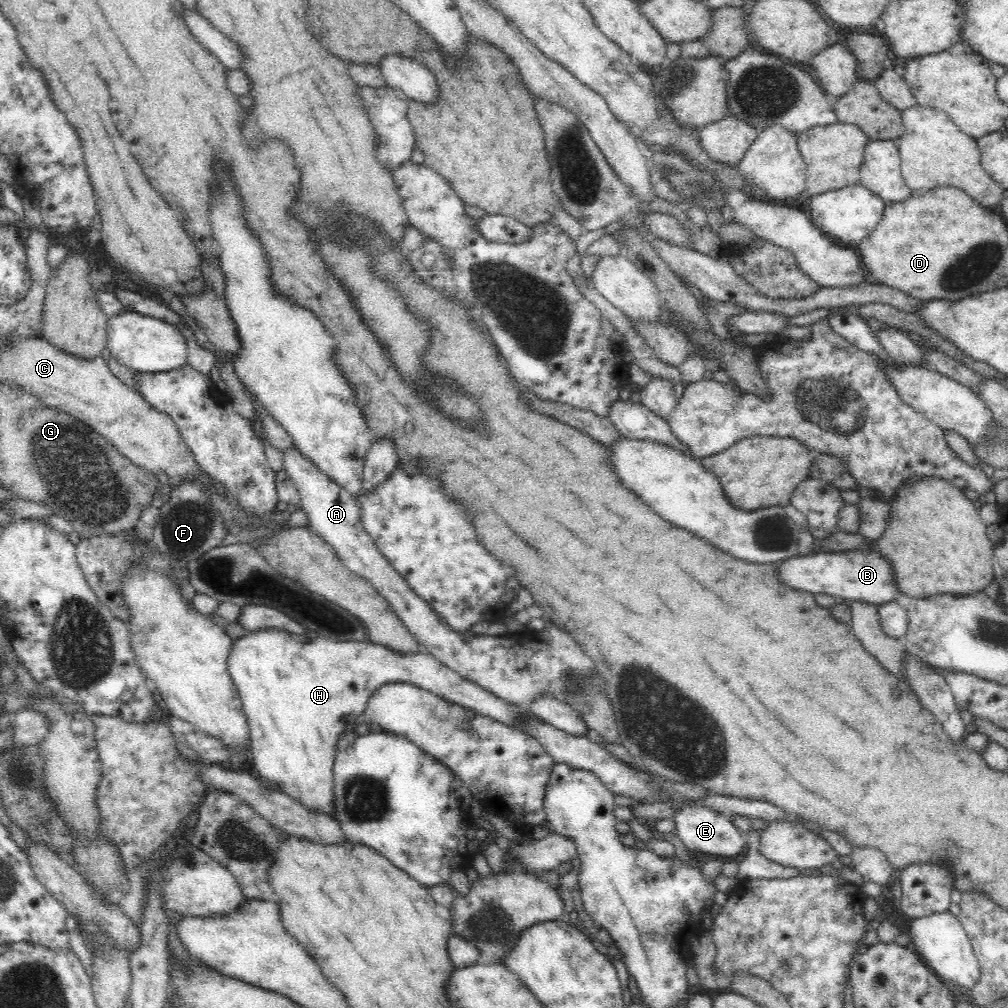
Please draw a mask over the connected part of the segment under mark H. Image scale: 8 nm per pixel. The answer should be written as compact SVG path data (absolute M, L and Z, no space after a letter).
M264 628L232 640L232 650L226 662L228 672L238 689L249 726L252 764L268 783L278 783L282 793L304 805L310 811L334 814L334 758L338 740L351 727L351 721L365 711L372 693L386 683L409 682L452 704L483 714L504 726L520 728L524 711L518 705L500 700L475 682L452 672L431 654L410 652L402 654L370 641L336 640L335 638L306 638L305 634L290 634L287 630Z

